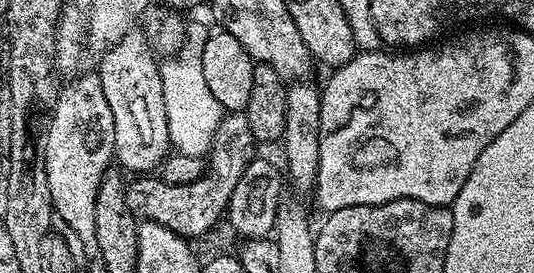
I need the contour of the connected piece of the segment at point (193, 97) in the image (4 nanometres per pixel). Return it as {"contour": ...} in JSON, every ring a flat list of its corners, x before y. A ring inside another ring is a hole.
{"contour":[[202,24,185,25,182,53,171,60,163,59,162,81,164,82,164,111,168,114,168,134,170,147,180,155,205,157,214,147,214,135,224,115,223,106,208,90,204,79,201,55,208,37,208,29],[186,36,186,41,185,40]]}

